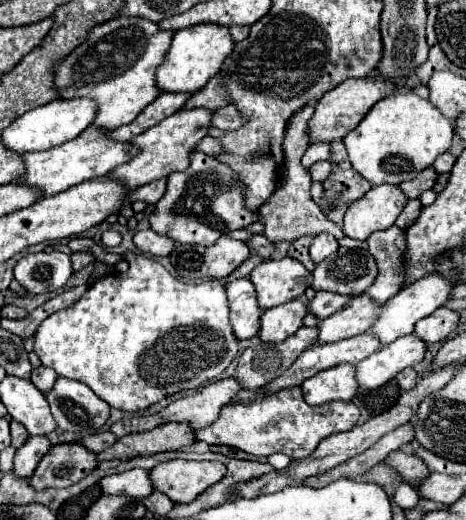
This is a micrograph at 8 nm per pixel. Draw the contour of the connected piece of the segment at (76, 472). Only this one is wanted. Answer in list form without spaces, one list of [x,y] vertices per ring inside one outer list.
[[[59,443],[39,461],[33,477],[29,477],[29,485],[37,489],[69,487],[87,477],[97,465],[97,453],[79,443]]]

